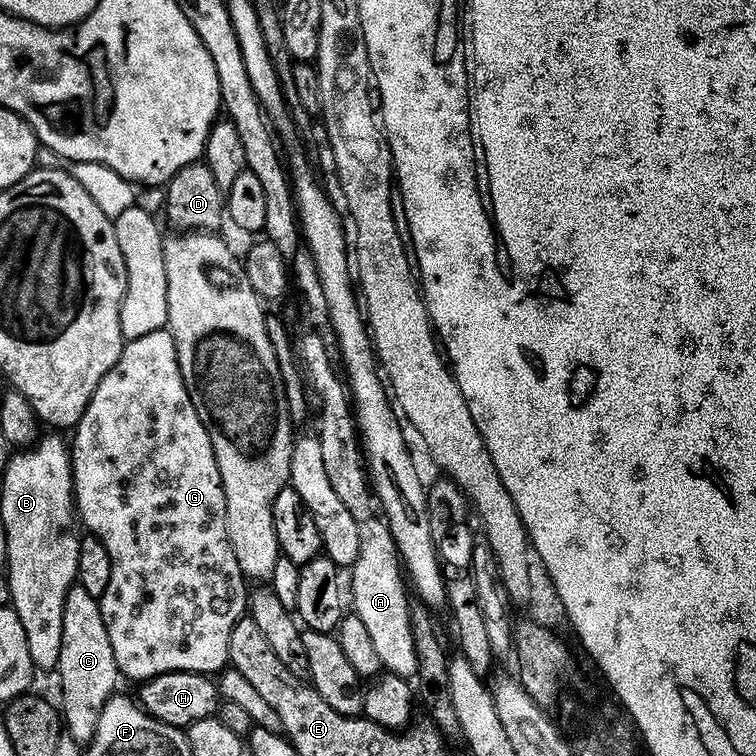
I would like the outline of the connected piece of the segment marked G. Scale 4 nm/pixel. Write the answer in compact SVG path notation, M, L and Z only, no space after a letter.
M164 328L154 330L150 334L142 334L142 338L134 338L125 343L120 351L118 362L98 382L82 418L74 429L76 437L70 440L72 458L72 490L74 508L78 520L84 524L89 533L97 536L106 546L106 554L110 554L110 586L99 596L102 622L106 622L106 634L110 634L110 647L114 650L116 671L121 677L129 676L135 682L143 682L158 674L167 672L202 672L219 674L229 667L228 651L230 650L230 630L245 615L249 589L244 589L246 577L238 566L238 558L234 558L234 550L230 546L230 538L226 534L226 494L222 486L222 478L218 474L218 462L214 458L214 450L210 442L210 434L198 418L198 410L194 410L190 394L184 385L182 370L178 366L174 338Z

